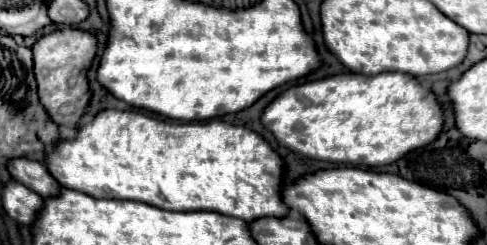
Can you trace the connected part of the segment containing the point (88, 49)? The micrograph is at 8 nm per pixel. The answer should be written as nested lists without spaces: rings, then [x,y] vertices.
[[[65,28],[51,34],[41,36],[33,46],[33,64],[35,64],[35,80],[39,88],[41,104],[49,110],[53,122],[69,126],[73,130],[79,128],[83,112],[91,102],[91,88],[87,74],[83,74],[97,52],[97,38],[87,30]]]

